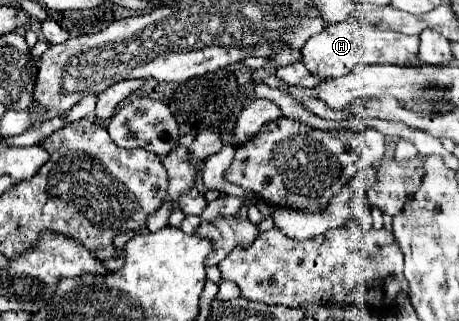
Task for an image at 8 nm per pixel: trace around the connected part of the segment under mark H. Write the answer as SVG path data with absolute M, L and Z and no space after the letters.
M357 18L331 24L327 26L319 36L313 36L307 40L305 48L301 50L303 64L309 72L321 76L321 78L339 78L347 76L357 64L368 62L403 64L409 60L415 60L419 56L419 38L417 36L405 36L393 30L381 30L379 26L365 24Z

